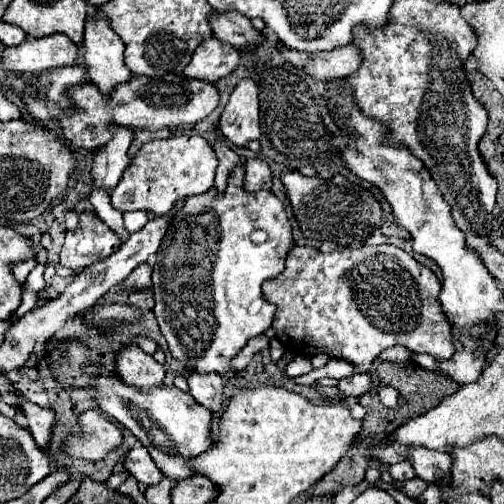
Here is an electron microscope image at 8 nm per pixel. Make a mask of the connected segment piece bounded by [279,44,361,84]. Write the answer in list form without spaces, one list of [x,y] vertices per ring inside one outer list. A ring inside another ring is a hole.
[[[279,44],[279,54],[283,54],[285,62],[289,62],[319,84],[325,84],[331,78],[345,78],[353,74],[361,64],[361,54],[355,46],[341,46],[329,52],[307,54]]]

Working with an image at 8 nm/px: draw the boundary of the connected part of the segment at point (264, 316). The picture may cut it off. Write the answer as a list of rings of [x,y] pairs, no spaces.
[[[235,168],[229,176],[227,192],[215,196],[211,190],[185,200],[183,208],[171,220],[171,226],[157,250],[153,266],[155,316],[167,340],[169,352],[197,372],[217,372],[233,378],[229,360],[255,336],[265,332],[275,314],[275,304],[267,302],[261,292],[265,280],[273,280],[285,266],[287,252],[295,246],[291,224],[281,200],[273,192],[249,194],[243,190],[243,168]]]

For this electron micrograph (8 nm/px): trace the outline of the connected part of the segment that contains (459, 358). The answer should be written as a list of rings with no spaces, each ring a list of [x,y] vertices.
[[[463,332],[461,340],[463,340],[463,350],[457,350],[451,360],[437,362],[429,354],[415,354],[415,362],[423,368],[439,370],[441,374],[447,374],[451,380],[455,380],[459,384],[467,384],[467,382],[471,382],[471,378],[479,378],[481,370],[485,368],[485,358],[477,358],[473,354],[477,342],[471,336],[467,336]]]

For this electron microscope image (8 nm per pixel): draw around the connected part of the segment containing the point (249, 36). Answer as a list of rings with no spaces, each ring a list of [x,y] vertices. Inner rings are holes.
[[[223,12],[219,16],[215,16],[211,20],[213,26],[213,36],[219,38],[221,42],[233,44],[237,48],[243,46],[255,46],[259,42],[263,42],[263,38],[267,38],[265,32],[253,28],[251,20],[247,20],[245,16],[237,14],[237,12]]]

